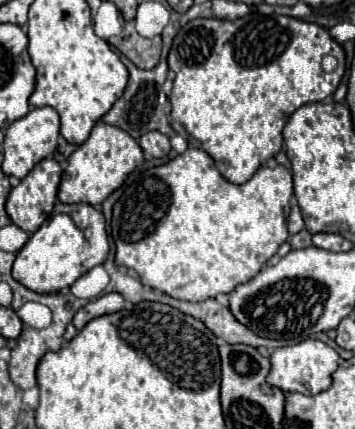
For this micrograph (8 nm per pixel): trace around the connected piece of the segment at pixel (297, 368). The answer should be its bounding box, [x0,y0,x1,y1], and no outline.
[267,338,339,394]

